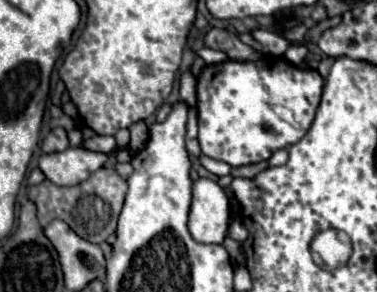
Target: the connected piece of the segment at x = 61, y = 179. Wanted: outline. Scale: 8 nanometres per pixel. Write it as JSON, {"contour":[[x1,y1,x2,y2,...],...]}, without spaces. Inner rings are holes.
{"contour":[[68,147,60,153,42,155,38,159,44,175,56,185,78,185,86,181,108,159,108,153,88,151,84,147]]}

